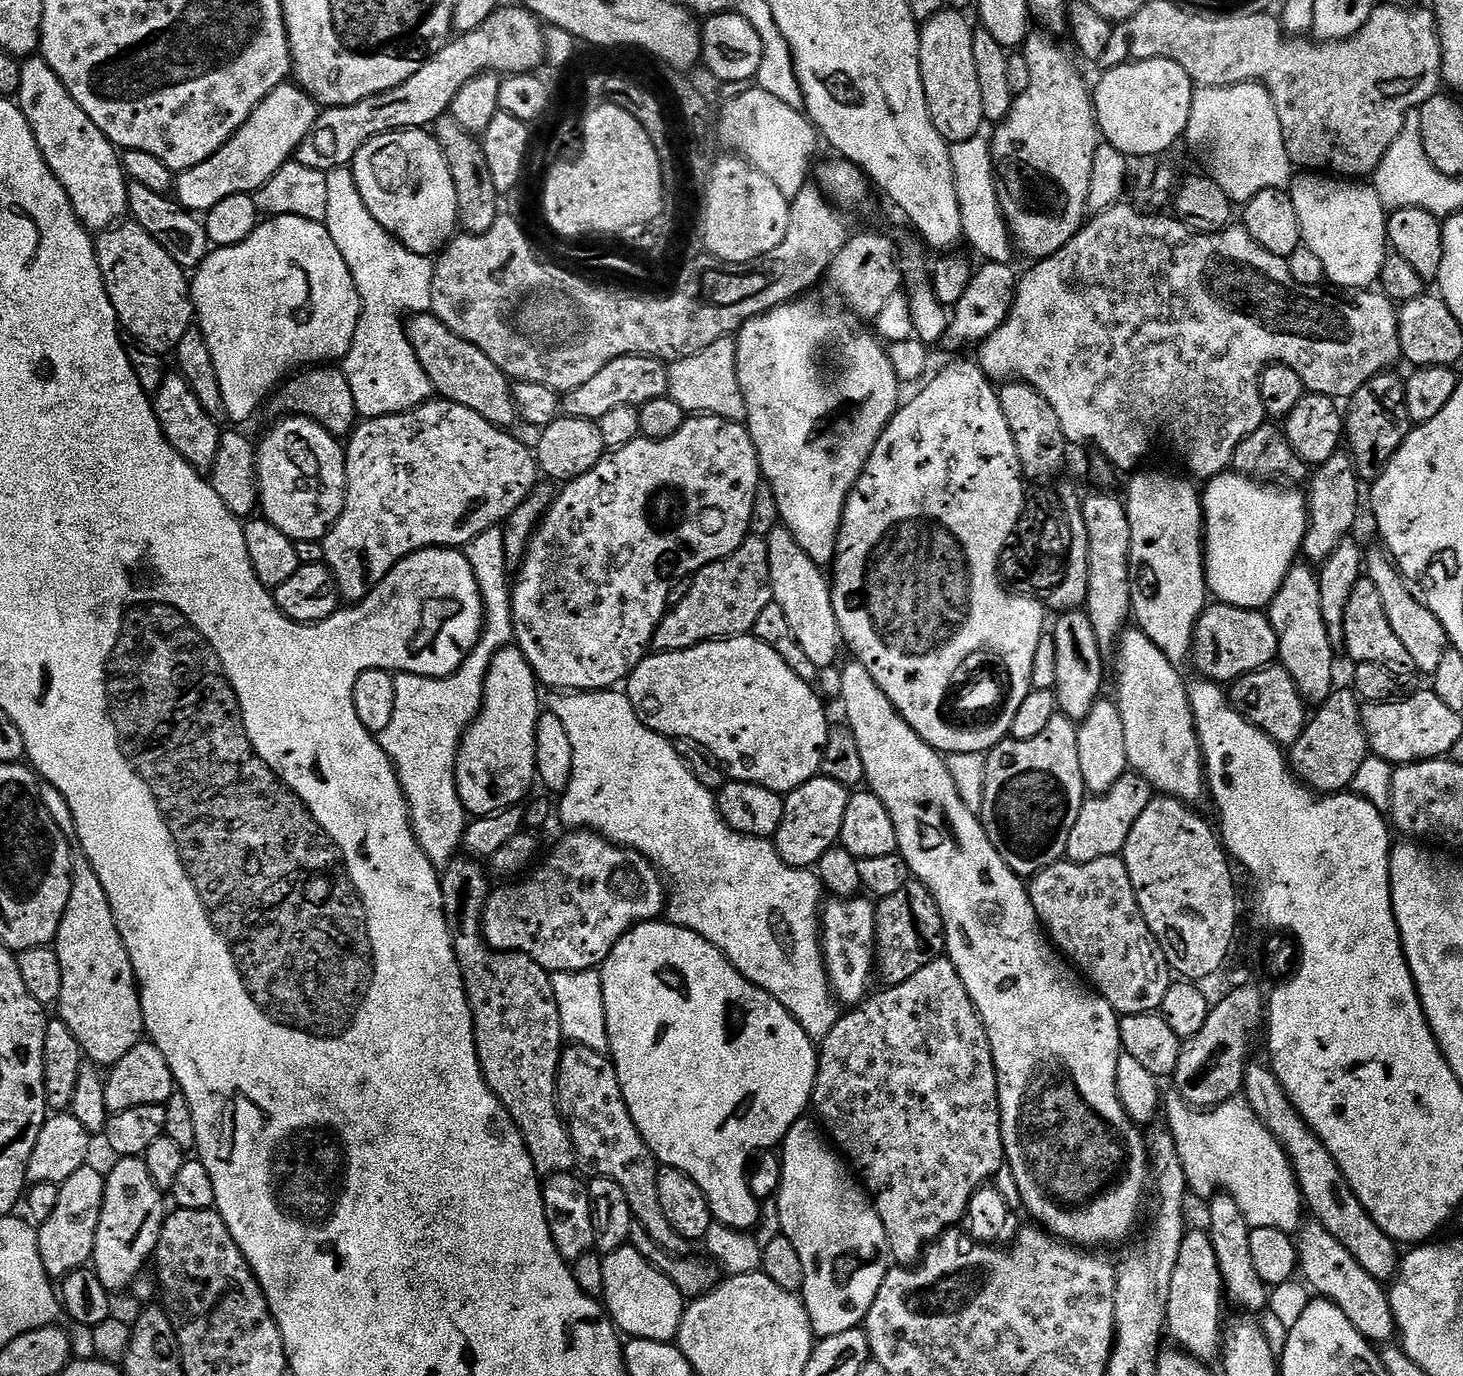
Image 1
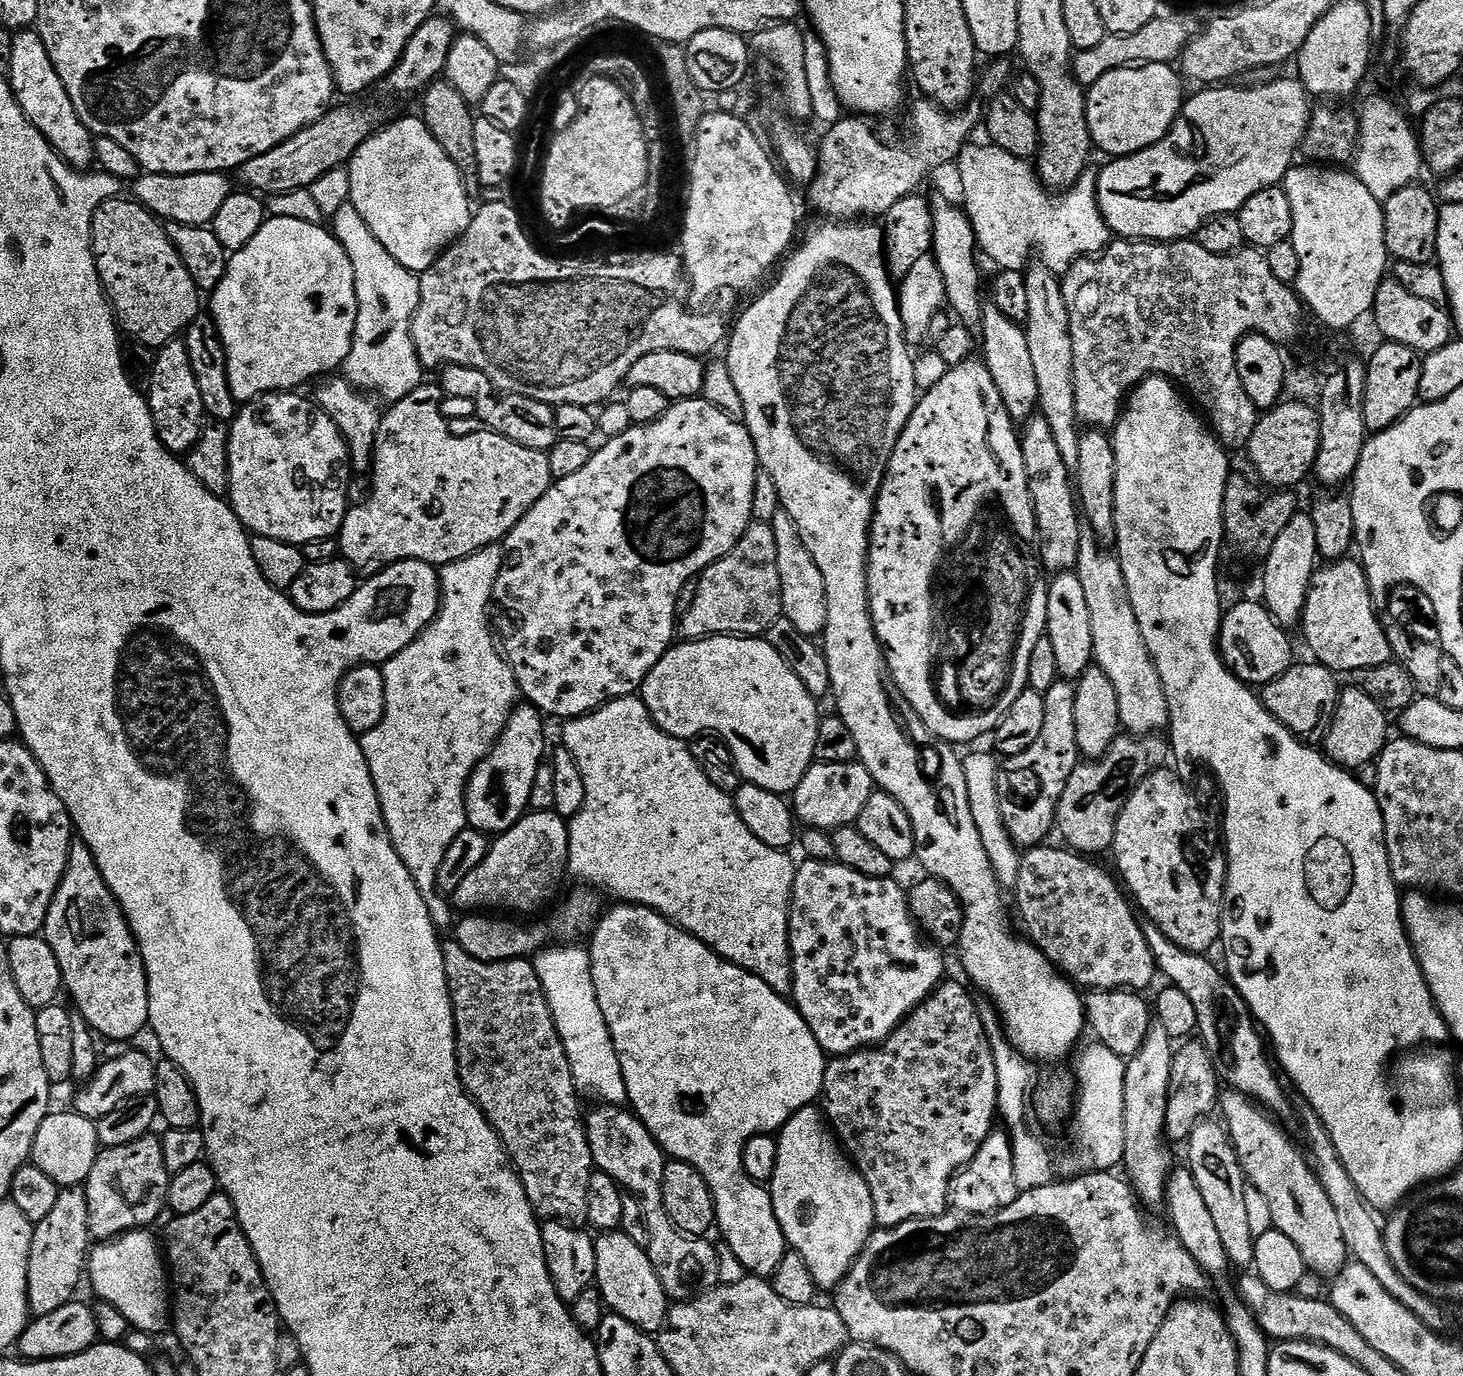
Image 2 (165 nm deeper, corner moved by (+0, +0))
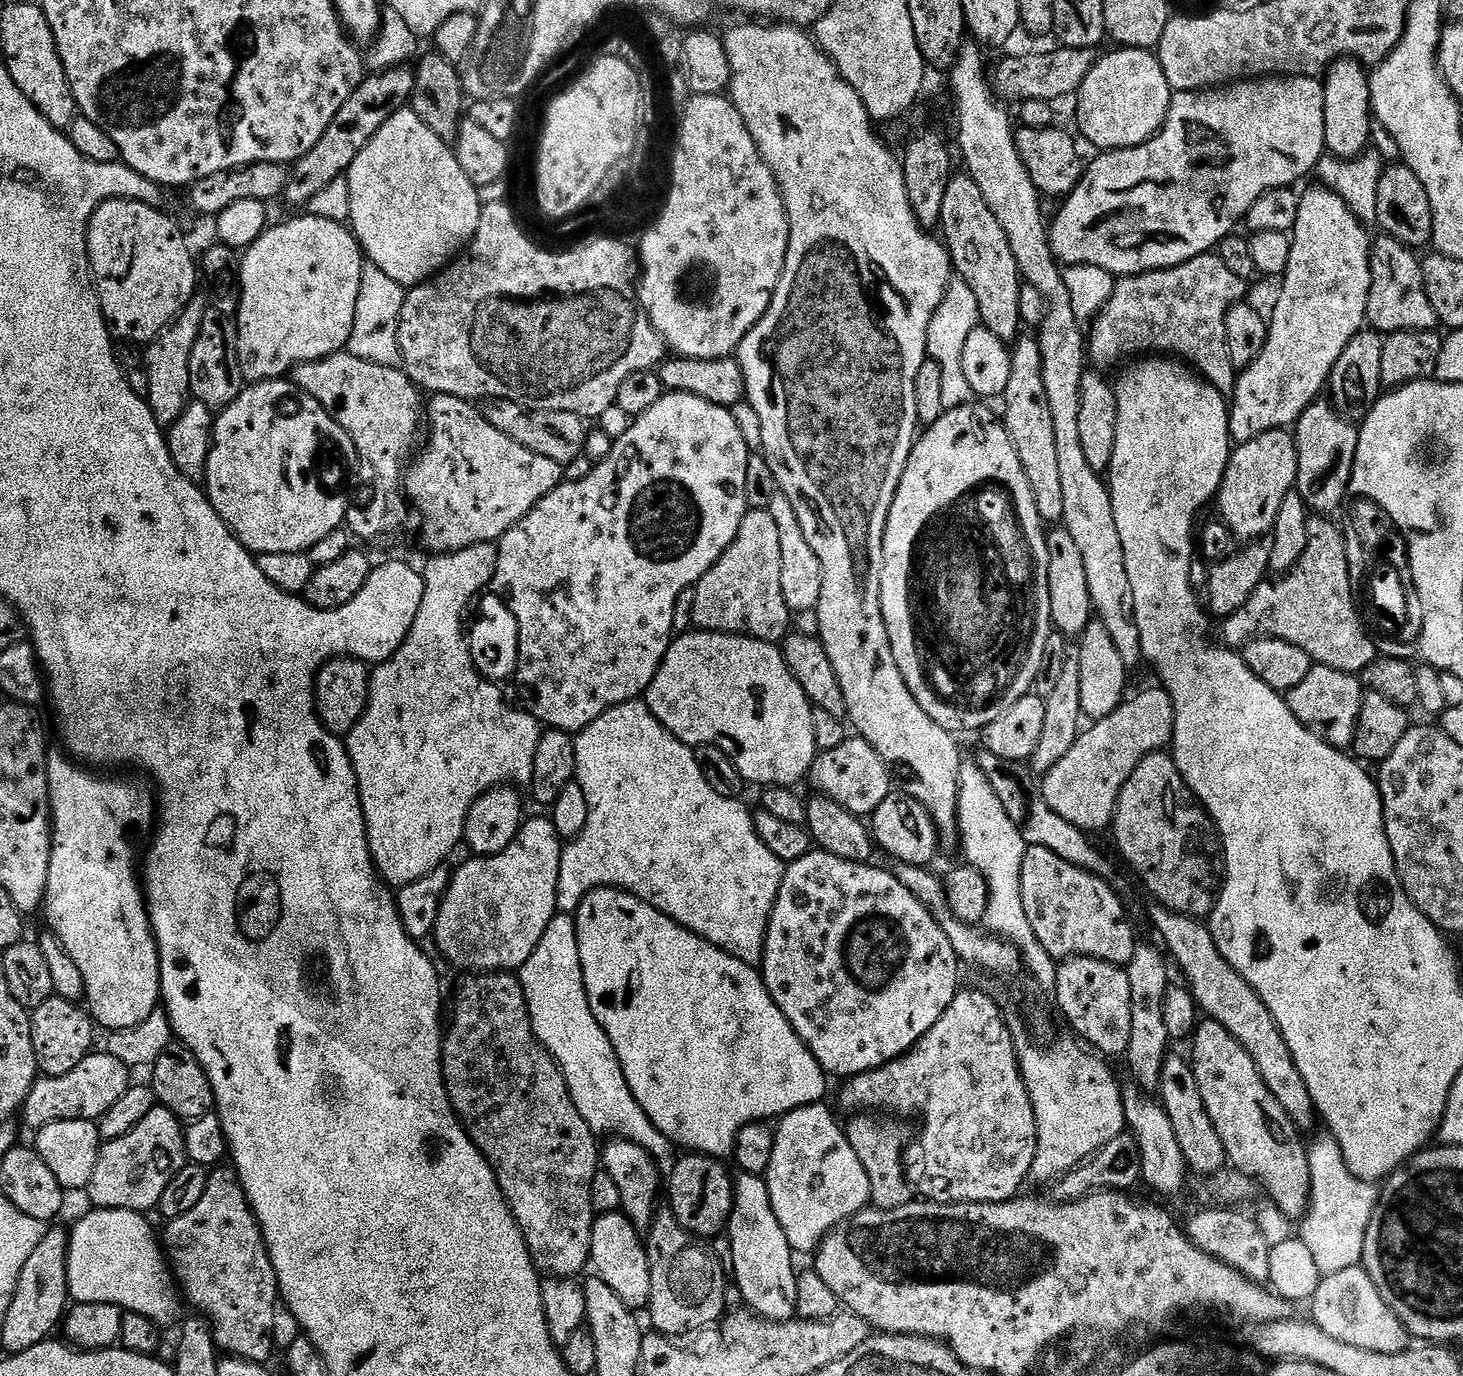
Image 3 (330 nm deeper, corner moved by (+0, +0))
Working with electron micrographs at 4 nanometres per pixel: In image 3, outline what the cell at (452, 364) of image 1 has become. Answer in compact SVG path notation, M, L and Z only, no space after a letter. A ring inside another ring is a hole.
M509 400L485 403L482 411L486 422L490 422L494 430L502 430L506 438L518 442L518 446L526 446L526 450L534 454L542 454L562 466L584 455L584 443L590 428L589 425L584 425L587 423L583 416L569 412L532 412Z

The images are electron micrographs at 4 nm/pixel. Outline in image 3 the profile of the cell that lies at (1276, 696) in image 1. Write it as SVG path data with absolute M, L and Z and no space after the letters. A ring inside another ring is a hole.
M1313 663L1310 674L1286 693L1286 699L1294 718L1298 718L1302 726L1309 728L1321 740L1328 741L1331 748L1348 750L1352 747L1365 691L1359 675Z

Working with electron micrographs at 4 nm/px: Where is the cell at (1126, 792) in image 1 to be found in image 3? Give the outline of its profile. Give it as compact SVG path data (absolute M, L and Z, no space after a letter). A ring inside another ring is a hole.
M1155 687L1138 693L1133 700L1125 699L1114 714L1089 723L1058 766L1043 773L1042 791L1054 814L1089 834L1111 829L1122 786L1134 774L1138 762L1151 752L1167 749L1172 742L1174 702L1166 689Z

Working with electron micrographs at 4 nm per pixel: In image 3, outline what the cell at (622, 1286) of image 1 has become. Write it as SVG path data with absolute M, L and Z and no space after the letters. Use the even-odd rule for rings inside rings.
M623 1211L605 1212L597 1215L592 1223L592 1258L591 1267L627 1308L644 1310L650 1298L650 1262L648 1250L641 1233L624 1216Z

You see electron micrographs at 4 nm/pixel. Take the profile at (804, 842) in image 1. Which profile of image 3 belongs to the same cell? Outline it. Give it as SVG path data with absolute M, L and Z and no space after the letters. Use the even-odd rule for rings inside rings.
M858 735L847 738L832 750L820 752L812 764L811 780L819 795L829 796L834 802L838 802L838 806L861 818L871 817L872 812L882 806L882 802L894 788L894 777L888 770L888 764L882 762L878 750L874 750L870 742Z

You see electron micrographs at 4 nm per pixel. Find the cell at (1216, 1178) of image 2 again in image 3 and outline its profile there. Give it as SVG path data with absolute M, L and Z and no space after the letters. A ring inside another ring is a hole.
M1170 1054L1164 1059L1159 1099L1174 1122L1174 1134L1178 1134L1178 1142L1182 1146L1182 1154L1186 1158L1189 1169L1193 1173L1211 1174L1220 1172L1228 1164L1228 1155L1222 1146L1222 1138L1218 1138L1218 1130L1214 1130L1214 1122L1210 1122L1210 1114L1206 1114L1206 1102L1202 1102L1202 1090L1198 1090L1198 1078L1194 1078L1194 1070L1187 1059Z

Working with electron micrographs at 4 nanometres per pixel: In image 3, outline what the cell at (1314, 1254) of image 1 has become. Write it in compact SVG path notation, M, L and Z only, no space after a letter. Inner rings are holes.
M1201 1019L1191 1044L1194 1078L1198 1078L1198 1090L1202 1090L1206 1114L1210 1114L1214 1130L1218 1130L1218 1138L1222 1138L1228 1164L1252 1177L1263 1191L1265 1188L1282 1215L1303 1217L1310 1202L1310 1162L1305 1141L1300 1141L1300 1129L1282 1110L1278 1098L1266 1090L1254 1058L1242 1050L1226 1026Z

